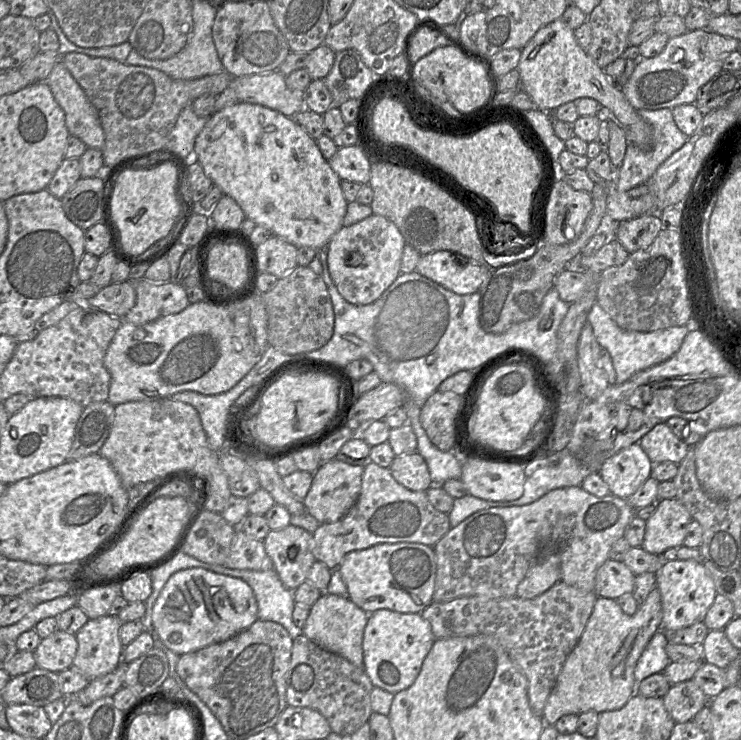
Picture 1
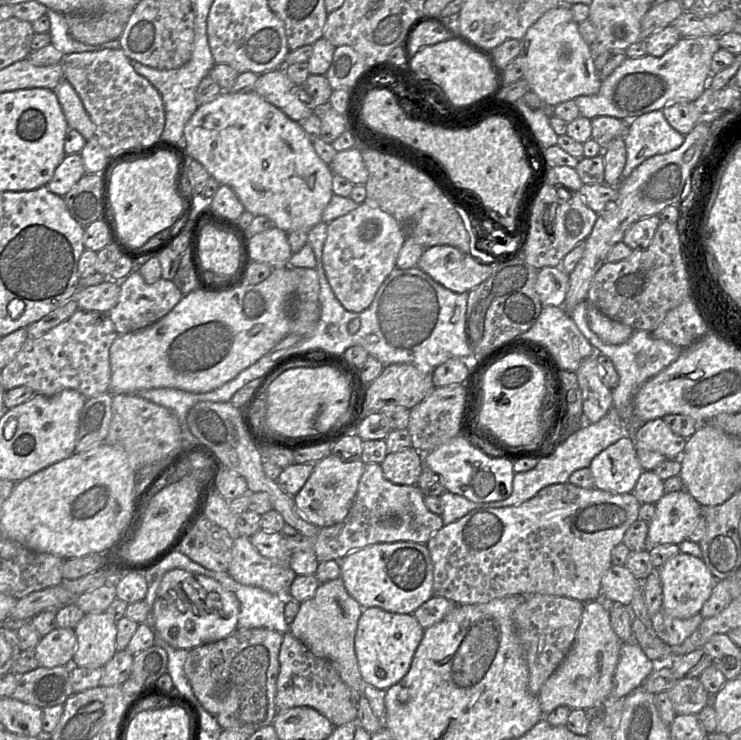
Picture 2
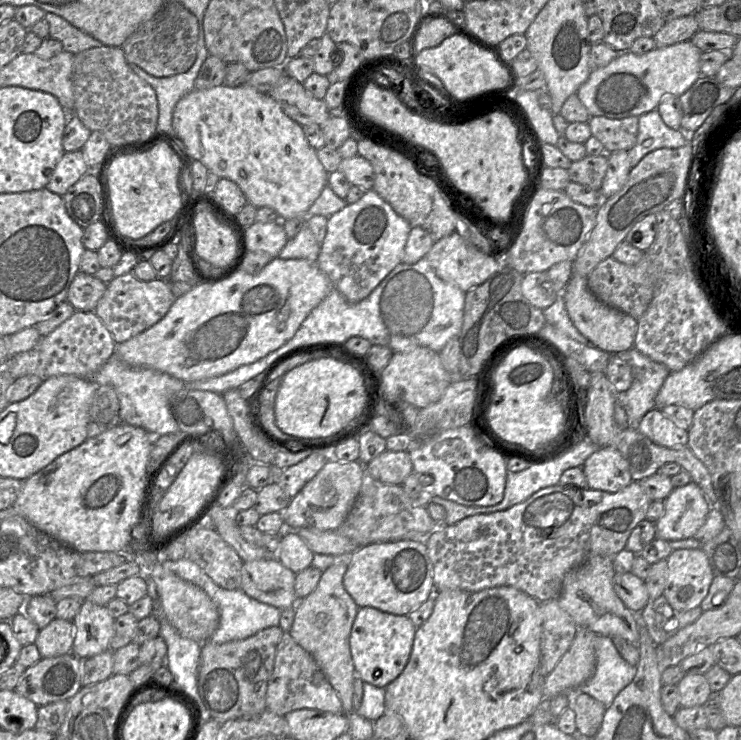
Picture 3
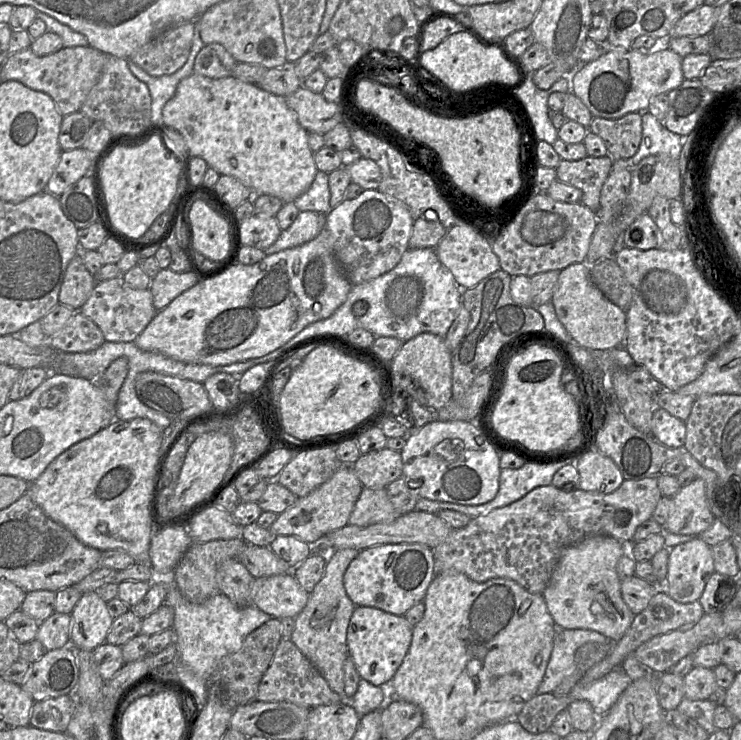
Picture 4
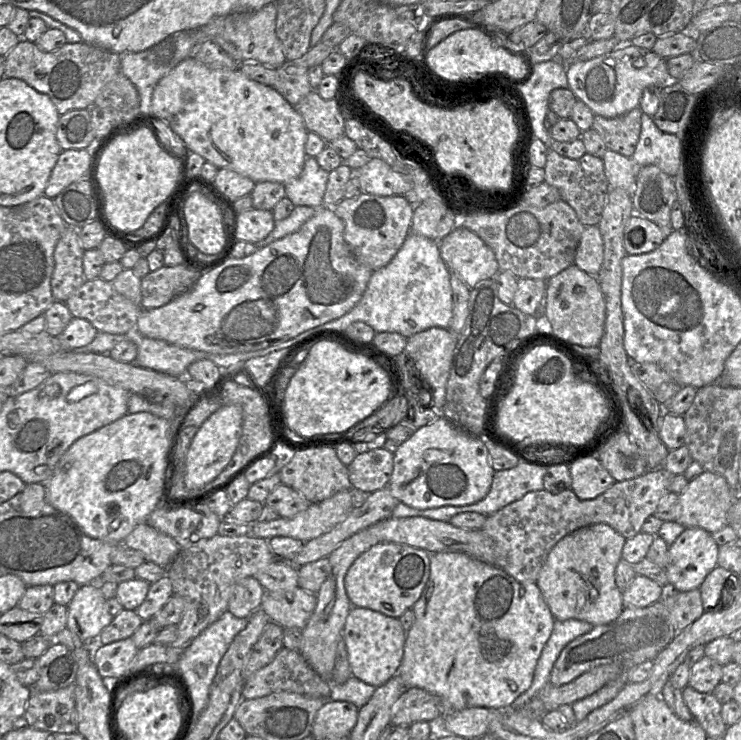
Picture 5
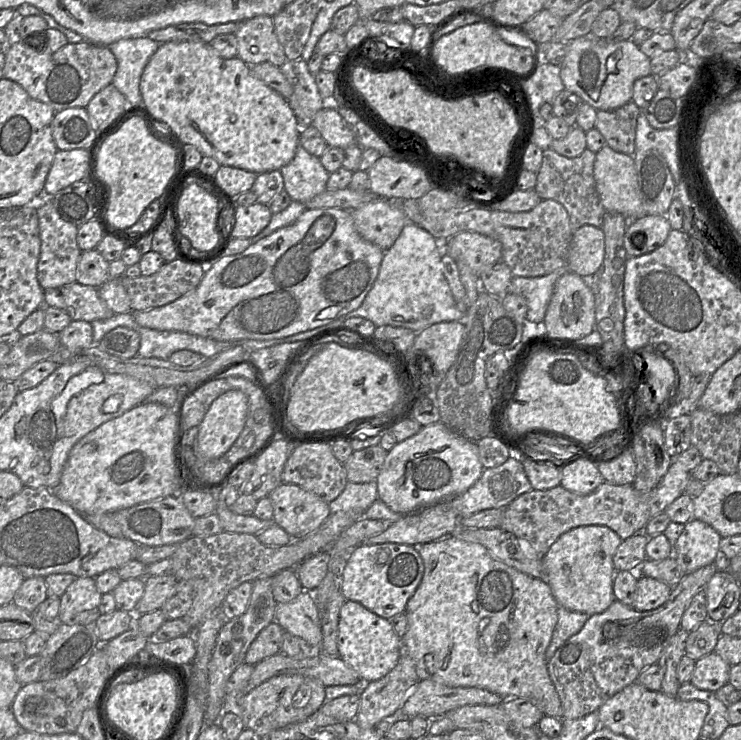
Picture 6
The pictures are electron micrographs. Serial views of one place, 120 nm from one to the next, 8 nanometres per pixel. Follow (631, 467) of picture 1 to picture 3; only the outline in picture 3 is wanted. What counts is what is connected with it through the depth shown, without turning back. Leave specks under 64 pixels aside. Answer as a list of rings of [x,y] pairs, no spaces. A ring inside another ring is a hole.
[[[601,447],[591,454],[582,466],[588,487],[616,493],[633,480],[629,464],[613,447]]]

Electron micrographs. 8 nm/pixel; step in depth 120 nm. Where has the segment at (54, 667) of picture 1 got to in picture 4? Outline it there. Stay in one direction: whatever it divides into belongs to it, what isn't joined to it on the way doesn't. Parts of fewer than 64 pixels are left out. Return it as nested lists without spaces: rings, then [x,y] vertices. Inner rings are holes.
[[[54,612],[40,622],[36,639],[46,651],[67,647],[70,644],[71,614]]]

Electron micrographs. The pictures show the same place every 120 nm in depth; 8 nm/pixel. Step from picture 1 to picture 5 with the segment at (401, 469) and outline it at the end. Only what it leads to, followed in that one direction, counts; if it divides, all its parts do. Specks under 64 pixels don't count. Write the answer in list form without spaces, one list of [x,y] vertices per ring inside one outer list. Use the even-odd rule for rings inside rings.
[[[385,448],[357,454],[347,466],[351,487],[369,494],[387,487],[393,472],[393,457]]]

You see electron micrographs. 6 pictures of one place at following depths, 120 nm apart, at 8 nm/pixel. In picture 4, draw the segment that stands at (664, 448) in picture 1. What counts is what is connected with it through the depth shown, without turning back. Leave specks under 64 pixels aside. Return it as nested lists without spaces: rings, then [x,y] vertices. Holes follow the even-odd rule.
[[[655,407],[651,422],[651,435],[669,448],[684,447],[686,425],[665,409]]]

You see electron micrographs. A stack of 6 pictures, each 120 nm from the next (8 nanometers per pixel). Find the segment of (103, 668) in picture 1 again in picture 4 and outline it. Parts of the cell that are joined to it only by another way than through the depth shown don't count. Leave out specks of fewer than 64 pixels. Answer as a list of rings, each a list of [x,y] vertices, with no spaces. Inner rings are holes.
[[[96,591],[82,593],[71,612],[69,646],[93,652],[105,642],[113,621],[107,602]]]

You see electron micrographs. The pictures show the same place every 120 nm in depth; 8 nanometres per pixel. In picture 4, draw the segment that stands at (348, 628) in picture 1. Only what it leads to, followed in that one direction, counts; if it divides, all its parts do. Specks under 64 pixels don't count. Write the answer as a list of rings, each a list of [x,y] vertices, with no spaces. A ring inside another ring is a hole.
[[[352,548],[337,549],[328,553],[324,575],[309,594],[306,606],[294,618],[295,628],[290,638],[315,665],[330,688],[340,695],[341,701],[346,696],[343,664],[349,656],[347,629],[356,607],[345,591],[343,577],[349,564],[358,554],[359,550]]]

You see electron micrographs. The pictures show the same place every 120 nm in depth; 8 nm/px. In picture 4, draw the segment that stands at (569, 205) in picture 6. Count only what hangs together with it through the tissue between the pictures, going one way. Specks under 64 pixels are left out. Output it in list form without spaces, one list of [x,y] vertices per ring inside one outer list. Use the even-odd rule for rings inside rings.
[[[587,156],[576,161],[561,159],[556,168],[557,180],[582,191],[581,202],[593,212],[600,208],[600,193],[613,165],[613,159]]]

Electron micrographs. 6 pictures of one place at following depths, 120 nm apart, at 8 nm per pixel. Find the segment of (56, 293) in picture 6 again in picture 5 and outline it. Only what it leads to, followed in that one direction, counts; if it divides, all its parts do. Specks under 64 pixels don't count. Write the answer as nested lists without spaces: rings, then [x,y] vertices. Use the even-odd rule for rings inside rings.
[[[100,277],[86,280],[64,302],[73,318],[82,318],[89,321],[97,331],[111,334],[126,334],[131,330],[137,330],[137,320],[142,310],[131,300],[115,290],[111,282]]]

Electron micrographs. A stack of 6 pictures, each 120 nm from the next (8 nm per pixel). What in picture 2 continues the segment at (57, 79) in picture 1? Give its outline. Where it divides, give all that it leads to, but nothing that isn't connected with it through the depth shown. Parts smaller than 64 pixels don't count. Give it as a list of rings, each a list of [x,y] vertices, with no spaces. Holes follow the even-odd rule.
[[[63,79],[52,91],[57,96],[68,127],[78,131],[86,140],[93,138],[95,125],[72,85]]]

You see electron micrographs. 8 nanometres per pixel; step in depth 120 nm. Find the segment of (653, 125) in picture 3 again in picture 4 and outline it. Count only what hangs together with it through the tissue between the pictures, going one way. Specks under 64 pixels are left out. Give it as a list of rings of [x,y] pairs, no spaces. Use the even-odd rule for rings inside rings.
[[[648,111],[642,112],[642,139],[638,151],[627,161],[629,167],[637,165],[650,155],[667,155],[679,159],[686,136],[669,131]]]

